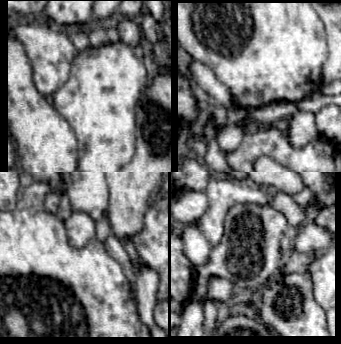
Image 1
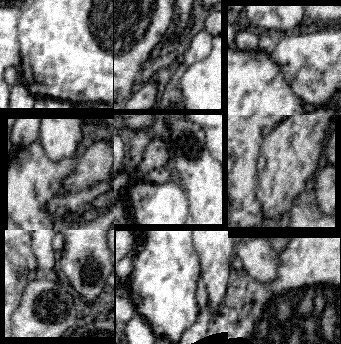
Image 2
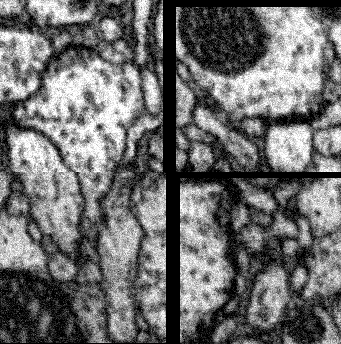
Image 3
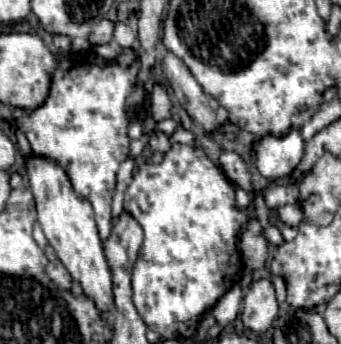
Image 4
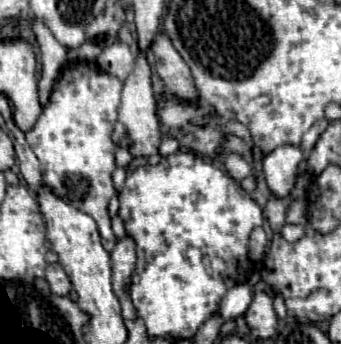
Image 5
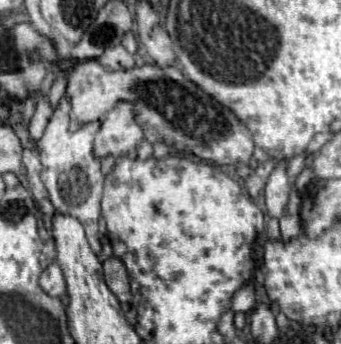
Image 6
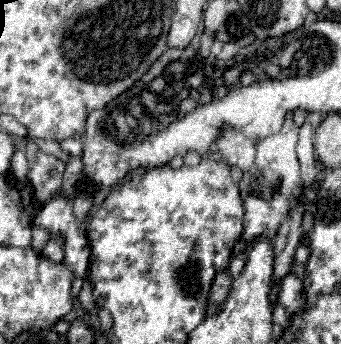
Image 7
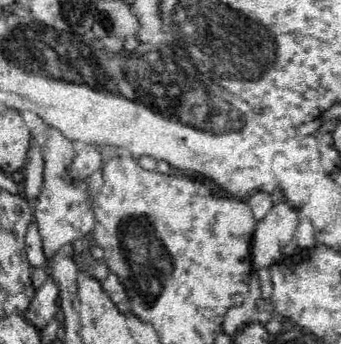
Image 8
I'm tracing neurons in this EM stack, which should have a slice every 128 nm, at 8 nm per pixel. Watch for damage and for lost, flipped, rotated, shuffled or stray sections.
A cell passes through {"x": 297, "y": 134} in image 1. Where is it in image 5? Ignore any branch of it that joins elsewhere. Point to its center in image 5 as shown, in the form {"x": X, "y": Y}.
{"x": 281, "y": 168}

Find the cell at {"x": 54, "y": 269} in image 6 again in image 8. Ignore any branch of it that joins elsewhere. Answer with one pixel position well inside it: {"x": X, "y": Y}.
{"x": 43, "y": 308}

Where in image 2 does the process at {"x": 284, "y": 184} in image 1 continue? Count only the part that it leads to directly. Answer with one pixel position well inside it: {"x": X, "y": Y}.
{"x": 93, "y": 167}

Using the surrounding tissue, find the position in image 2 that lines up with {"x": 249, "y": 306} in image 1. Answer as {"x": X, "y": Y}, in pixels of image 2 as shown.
{"x": 89, "y": 307}

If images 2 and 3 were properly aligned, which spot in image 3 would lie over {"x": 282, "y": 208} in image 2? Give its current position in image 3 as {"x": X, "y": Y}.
{"x": 47, "y": 209}

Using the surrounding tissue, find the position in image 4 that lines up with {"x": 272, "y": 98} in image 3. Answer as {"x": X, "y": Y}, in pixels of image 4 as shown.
{"x": 267, "y": 91}

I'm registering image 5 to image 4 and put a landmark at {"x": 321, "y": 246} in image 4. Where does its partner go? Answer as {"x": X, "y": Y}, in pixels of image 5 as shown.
{"x": 323, "y": 250}

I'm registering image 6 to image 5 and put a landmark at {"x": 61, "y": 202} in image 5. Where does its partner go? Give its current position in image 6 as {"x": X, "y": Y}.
{"x": 60, "y": 202}

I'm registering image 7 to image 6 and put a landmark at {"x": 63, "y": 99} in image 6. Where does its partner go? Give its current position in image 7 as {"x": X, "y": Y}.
{"x": 277, "y": 97}

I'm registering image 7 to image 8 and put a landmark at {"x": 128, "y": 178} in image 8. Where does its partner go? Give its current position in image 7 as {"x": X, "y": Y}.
{"x": 210, "y": 179}

